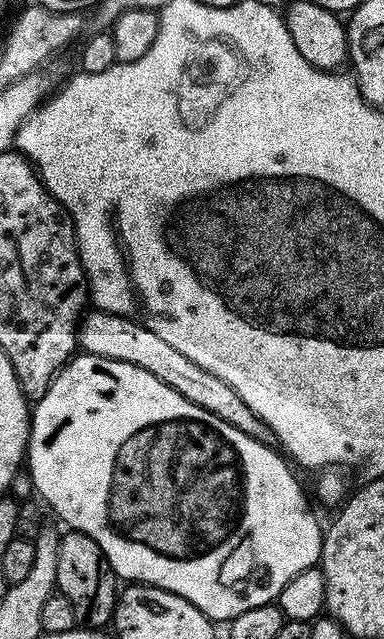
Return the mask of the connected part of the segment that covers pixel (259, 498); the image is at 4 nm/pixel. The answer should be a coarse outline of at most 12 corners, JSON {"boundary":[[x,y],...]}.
{"boundary":[[78,354],[24,460],[115,577],[207,619],[322,558],[281,451]]}

